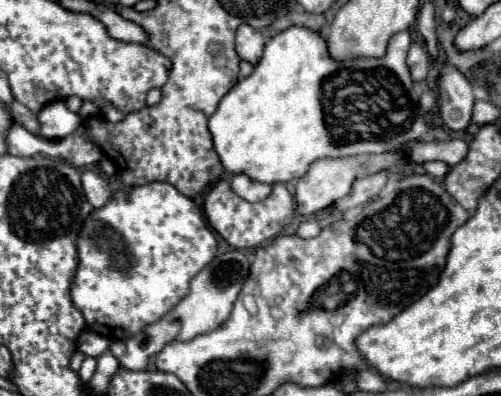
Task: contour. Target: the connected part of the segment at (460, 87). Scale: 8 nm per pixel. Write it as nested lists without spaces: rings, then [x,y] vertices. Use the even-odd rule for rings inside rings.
[[[443,64],[439,74],[439,96],[441,96],[441,118],[449,130],[465,130],[473,112],[473,86],[469,80],[451,64]]]

